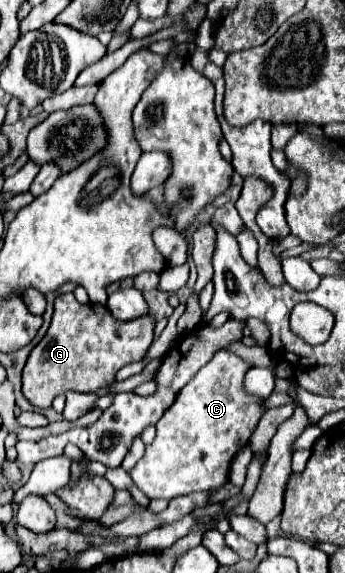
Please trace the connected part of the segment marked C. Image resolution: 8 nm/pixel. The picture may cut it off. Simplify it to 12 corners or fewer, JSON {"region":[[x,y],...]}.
{"region":[[218,351],[132,469],[148,499],[226,485],[262,417]]}

